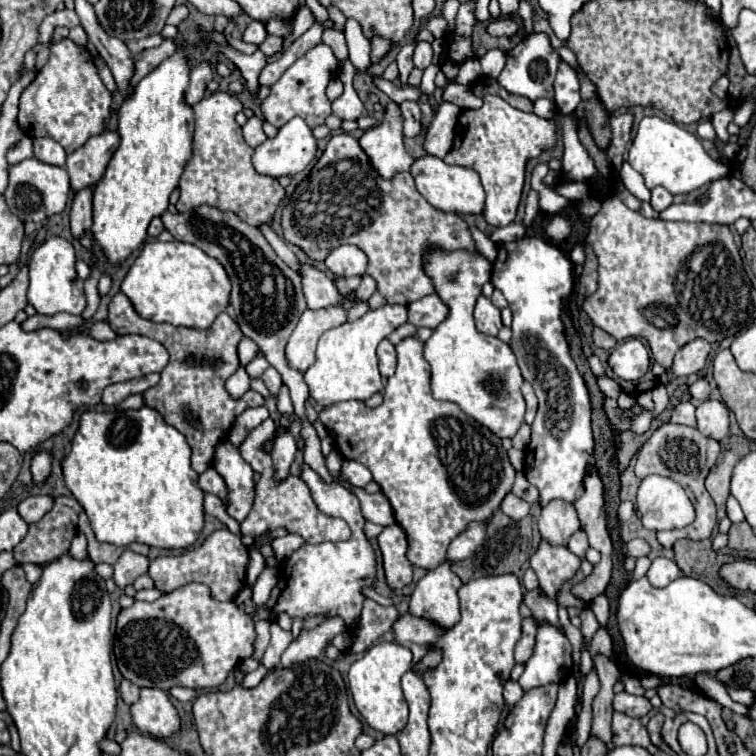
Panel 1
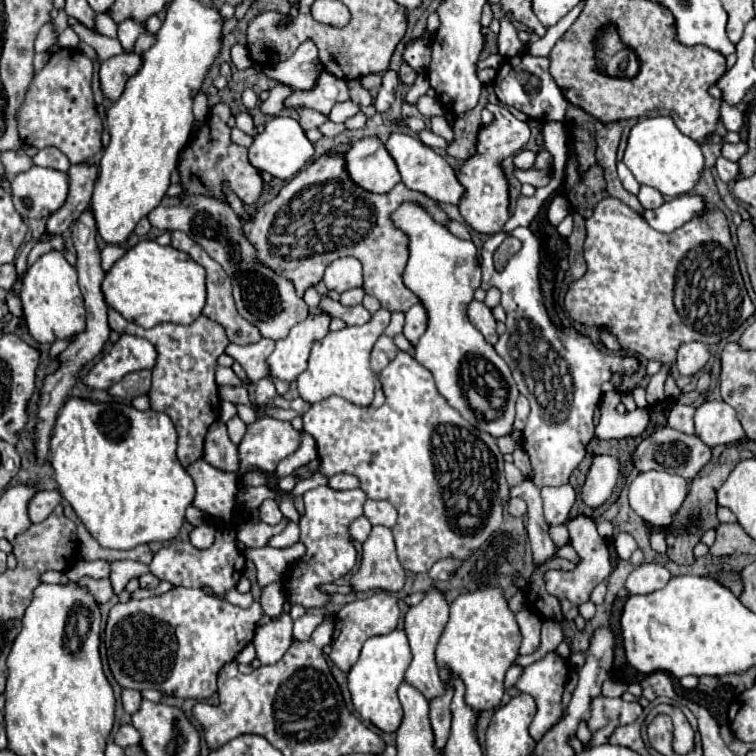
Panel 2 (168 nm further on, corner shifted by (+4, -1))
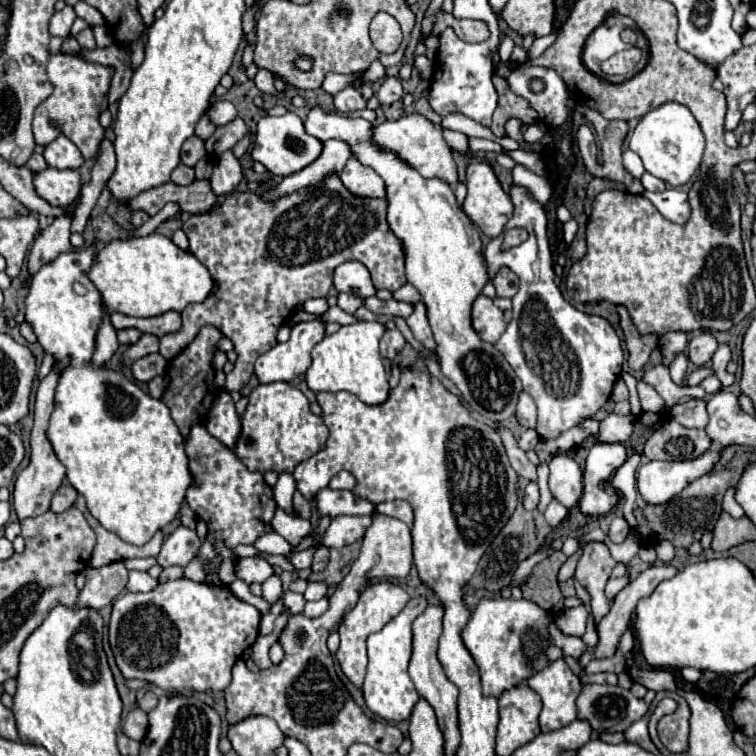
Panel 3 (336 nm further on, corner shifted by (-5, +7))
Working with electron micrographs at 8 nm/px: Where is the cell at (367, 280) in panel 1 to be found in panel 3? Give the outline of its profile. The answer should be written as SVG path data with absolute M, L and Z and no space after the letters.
M339 293L339 303L337 305L347 313L355 313L363 305L363 299L355 293Z

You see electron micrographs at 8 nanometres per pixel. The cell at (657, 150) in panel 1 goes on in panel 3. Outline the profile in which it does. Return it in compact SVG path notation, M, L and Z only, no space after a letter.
M665 103L657 109L651 109L645 117L641 117L639 125L631 135L629 147L641 157L645 169L651 175L663 179L673 187L679 187L685 185L699 169L703 159L703 149L705 149L705 137L699 129L699 123L695 121L695 117L685 105Z

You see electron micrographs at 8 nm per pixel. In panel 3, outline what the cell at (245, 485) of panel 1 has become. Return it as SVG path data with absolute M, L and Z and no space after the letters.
M221 391L221 395L217 397L211 413L207 415L205 429L225 447L235 449L235 441L239 439L241 433L241 419L235 413L235 403L229 393Z

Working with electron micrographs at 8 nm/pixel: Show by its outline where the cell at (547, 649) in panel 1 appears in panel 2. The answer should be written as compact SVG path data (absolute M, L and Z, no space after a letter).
M548 653L544 659L528 665L516 683L516 689L528 693L536 701L536 715L532 719L532 737L542 737L544 727L554 727L562 719L562 693L568 677L568 665L558 653Z

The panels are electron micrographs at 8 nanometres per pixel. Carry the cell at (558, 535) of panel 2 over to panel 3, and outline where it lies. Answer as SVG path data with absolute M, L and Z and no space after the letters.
M551 501L547 511L545 511L545 521L551 525L551 527L557 527L563 519L567 517L567 507L563 507L559 501Z

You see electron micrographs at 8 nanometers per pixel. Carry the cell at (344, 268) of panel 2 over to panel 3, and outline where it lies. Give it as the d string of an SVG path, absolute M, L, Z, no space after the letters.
M347 261L335 269L333 285L339 293L357 293L363 299L375 295L375 287L367 267L359 261Z

